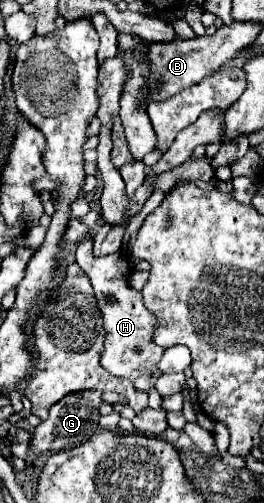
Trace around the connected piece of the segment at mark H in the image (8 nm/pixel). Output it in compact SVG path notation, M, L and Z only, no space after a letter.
M81 240L75 252L75 260L81 266L81 270L89 276L95 298L99 304L99 310L103 314L103 328L105 328L105 352L101 358L101 364L115 376L127 378L133 382L135 388L141 392L147 392L155 386L157 376L161 372L157 370L157 362L161 360L163 350L153 346L153 316L149 318L149 310L141 304L141 292L131 288L129 276L129 254L121 248L107 256L93 256L93 240Z

